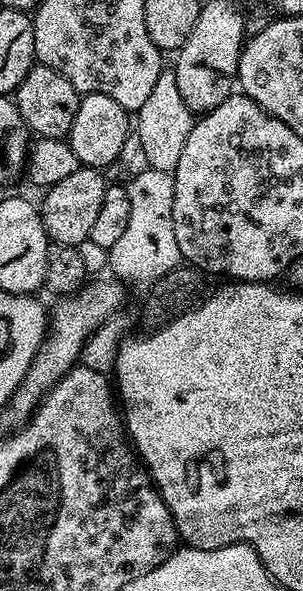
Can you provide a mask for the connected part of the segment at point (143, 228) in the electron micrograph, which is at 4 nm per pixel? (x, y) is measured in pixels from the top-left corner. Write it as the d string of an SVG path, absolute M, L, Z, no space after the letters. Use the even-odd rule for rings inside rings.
M151 168L144 172L133 176L126 185L127 195L130 200L130 222L125 228L118 242L114 243L114 247L107 250L106 257L111 273L115 278L127 283L127 286L140 296L140 299L147 298L152 291L152 286L159 282L170 271L181 266L183 257L181 249L178 247L178 241L174 238L174 181L173 173L158 171Z

